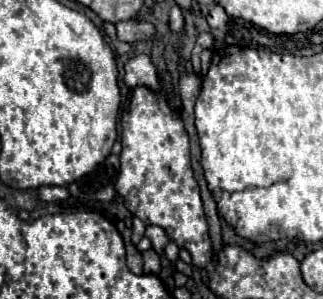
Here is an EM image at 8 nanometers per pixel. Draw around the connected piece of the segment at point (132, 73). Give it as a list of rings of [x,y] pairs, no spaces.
[[[134,54],[126,64],[124,64],[124,84],[128,88],[134,88],[138,84],[158,88],[156,80],[156,68],[150,60],[148,54]]]

